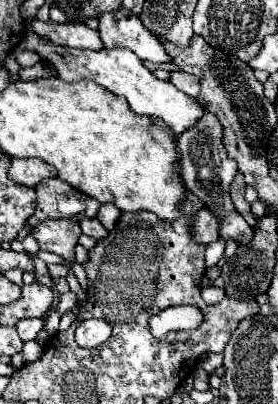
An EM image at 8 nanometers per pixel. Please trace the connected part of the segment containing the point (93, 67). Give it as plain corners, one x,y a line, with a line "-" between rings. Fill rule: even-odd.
28,32
22,38
22,44
26,50
32,50
36,54
40,54
40,58
44,62
48,62
58,78
62,78
64,82
78,82
78,80
92,80
104,88
108,88
110,92
124,96
128,100
128,106
142,116
158,116
162,118
174,132
176,136
182,134
186,128
190,128
200,116
202,116
202,108
198,106
196,98
186,96
184,92
180,92
176,86
172,86
170,82
158,80
144,64
142,60
138,60
134,56
134,52
124,50
124,48
102,48
102,50
78,50
78,48
64,48
64,46
56,46
48,40
42,40
38,34

